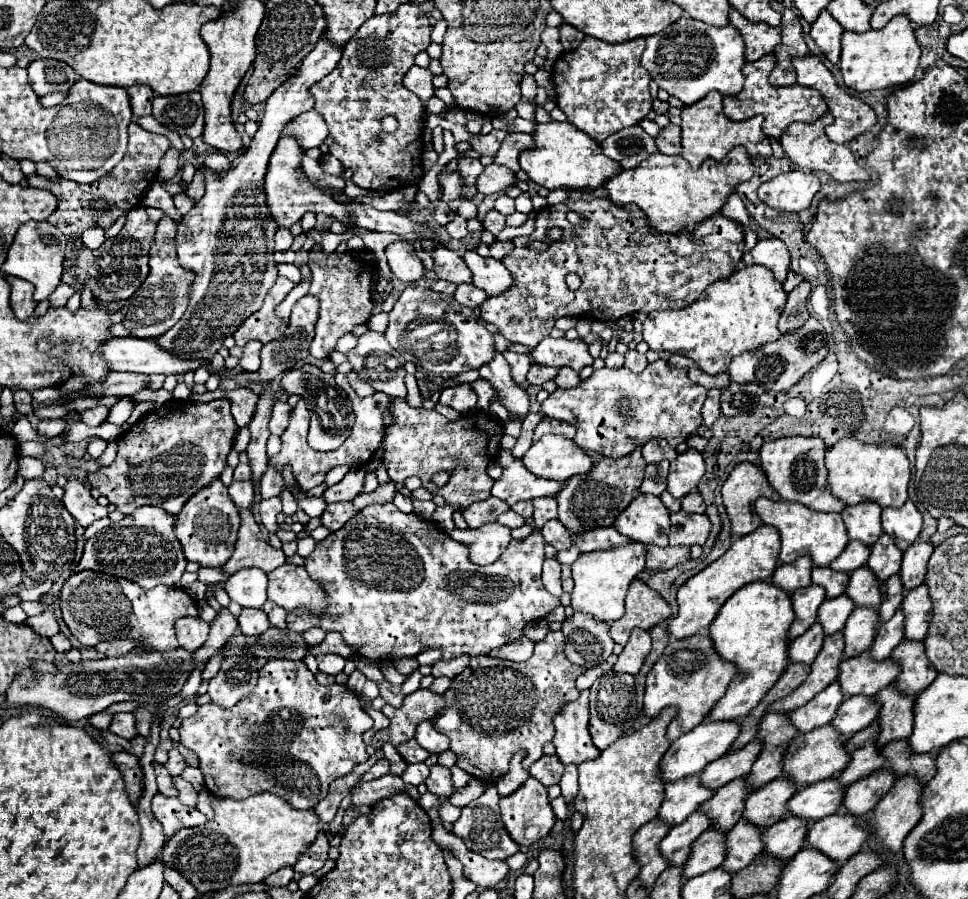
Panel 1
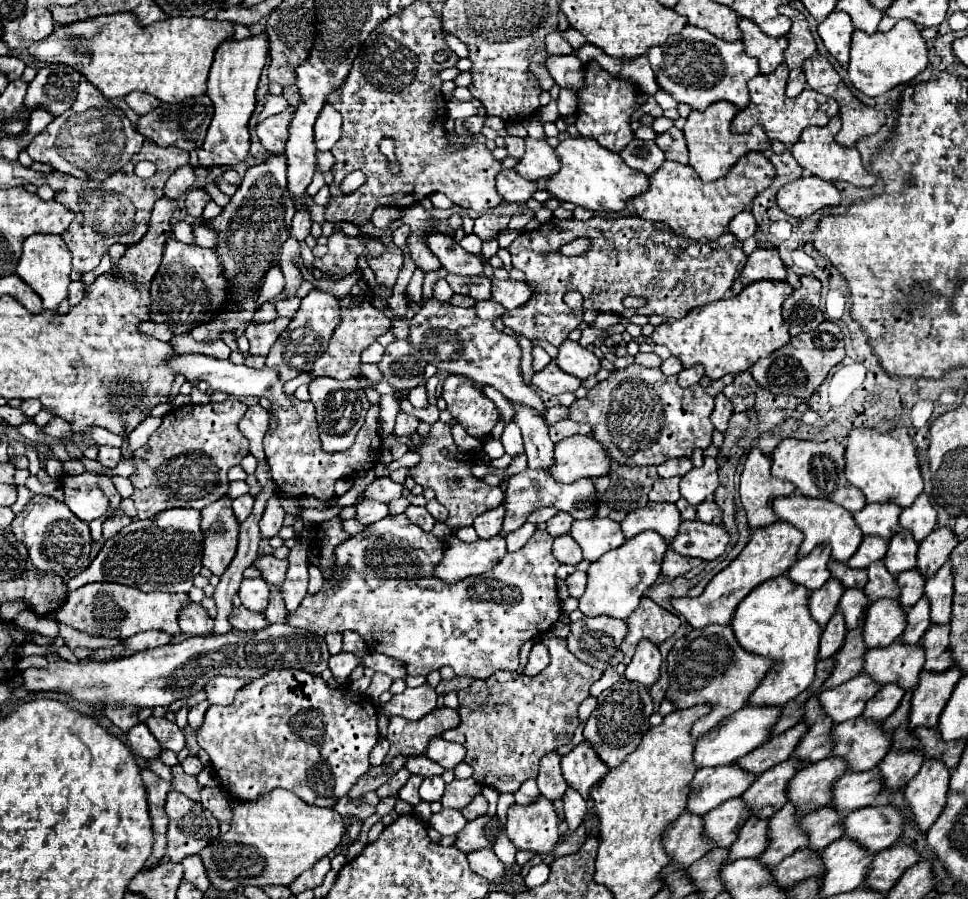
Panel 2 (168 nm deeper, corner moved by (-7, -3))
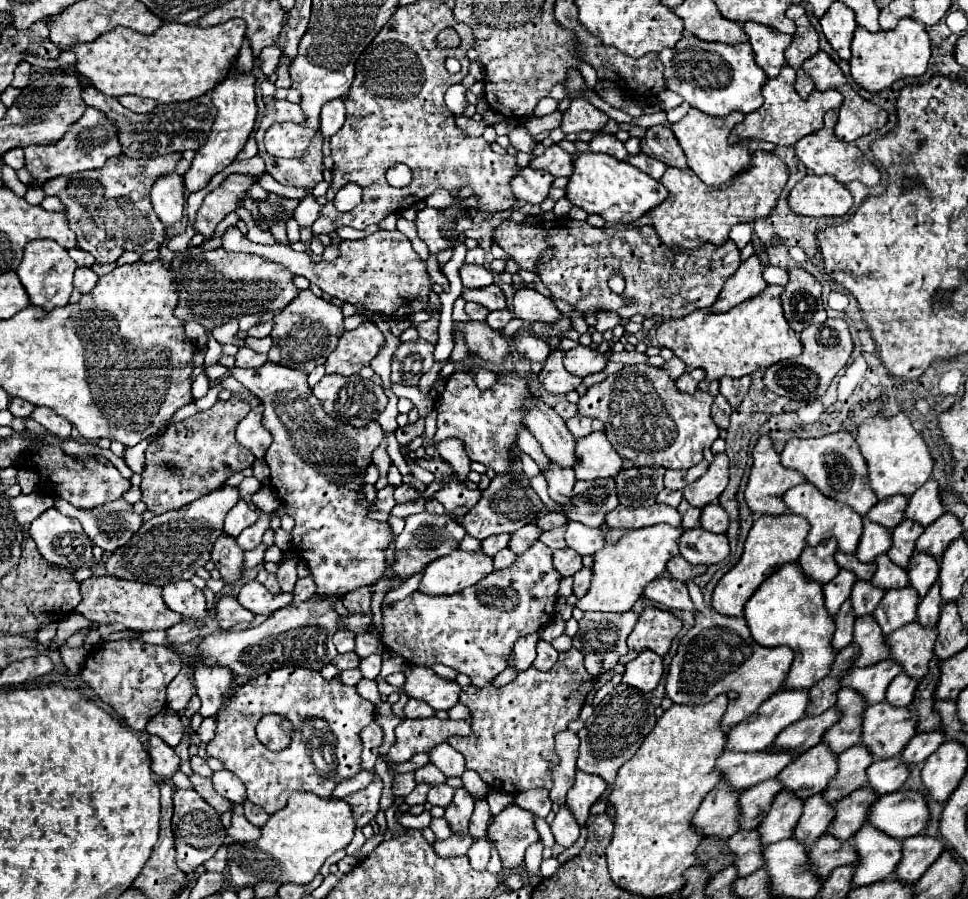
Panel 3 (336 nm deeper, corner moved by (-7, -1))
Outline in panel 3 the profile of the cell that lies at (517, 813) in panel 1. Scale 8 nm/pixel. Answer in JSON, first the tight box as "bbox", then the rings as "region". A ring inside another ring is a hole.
{"bbox":[489,803,539,869],"region":[[[515,803],[507,805],[497,817],[493,817],[493,823],[489,825],[489,837],[497,843],[497,851],[505,869],[519,867],[527,847],[539,841],[535,817]]]}

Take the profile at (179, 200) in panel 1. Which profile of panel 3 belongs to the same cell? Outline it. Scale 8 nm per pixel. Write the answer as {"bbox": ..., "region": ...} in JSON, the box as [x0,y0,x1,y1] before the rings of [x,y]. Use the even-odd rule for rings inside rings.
{"bbox":[195,173,255,237],"region":[[[233,173],[229,175],[215,191],[211,191],[203,205],[197,211],[195,231],[203,233],[205,237],[211,237],[215,231],[215,225],[231,211],[237,209],[237,201],[245,197],[249,185],[255,183],[255,177]]]}

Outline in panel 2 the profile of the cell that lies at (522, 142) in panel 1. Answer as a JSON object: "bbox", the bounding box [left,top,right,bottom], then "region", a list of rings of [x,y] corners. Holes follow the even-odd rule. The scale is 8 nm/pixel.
{"bbox":[515,139,561,181],"region":[[[525,139],[525,157],[519,161],[519,165],[515,167],[515,171],[519,175],[525,175],[533,181],[537,179],[549,179],[551,175],[557,173],[557,169],[561,167],[559,157],[555,153],[553,147],[549,147],[549,143],[545,139],[535,141],[535,139]]]}

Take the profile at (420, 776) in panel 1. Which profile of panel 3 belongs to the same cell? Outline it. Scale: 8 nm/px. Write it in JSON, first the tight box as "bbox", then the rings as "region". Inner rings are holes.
{"bbox":[427,783,455,807],"region":[[[447,783],[445,785],[433,785],[431,789],[429,789],[429,793],[427,793],[427,801],[431,803],[431,805],[439,805],[439,807],[447,807],[449,803],[451,803],[451,799],[453,799],[453,793],[455,793],[455,789],[453,787],[449,787]]]}

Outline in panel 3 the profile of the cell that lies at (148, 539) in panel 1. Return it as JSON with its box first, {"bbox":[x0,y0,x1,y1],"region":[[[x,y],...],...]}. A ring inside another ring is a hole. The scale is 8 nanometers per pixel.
{"bbox":[105,485,237,587],"region":[[[223,485],[217,489],[217,493],[209,493],[209,497],[193,501],[193,505],[183,505],[177,511],[169,511],[143,521],[141,529],[131,537],[129,545],[123,545],[105,561],[105,573],[117,579],[159,587],[169,585],[169,581],[191,581],[195,571],[205,567],[209,561],[213,543],[223,531],[223,519],[237,501],[237,489]]]}

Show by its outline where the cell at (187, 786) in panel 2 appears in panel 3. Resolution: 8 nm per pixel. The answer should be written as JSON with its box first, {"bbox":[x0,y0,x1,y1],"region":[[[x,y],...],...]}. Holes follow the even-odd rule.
{"bbox":[189,773,231,815],"region":[[[191,773],[191,775],[189,775],[189,781],[193,783],[193,789],[195,789],[213,809],[217,809],[219,815],[223,815],[225,811],[231,809],[231,803],[229,803],[225,797],[221,797],[221,795],[213,789],[211,779],[205,779],[205,777],[199,777],[199,775]]]}

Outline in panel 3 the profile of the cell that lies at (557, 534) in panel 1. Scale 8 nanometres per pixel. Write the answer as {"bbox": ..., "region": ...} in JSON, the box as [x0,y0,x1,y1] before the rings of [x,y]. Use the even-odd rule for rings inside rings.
{"bbox":[553,547,583,577],"region":[[[569,547],[565,549],[555,549],[553,551],[553,565],[555,569],[563,575],[563,577],[571,577],[573,573],[577,573],[583,565],[581,565],[581,555]]]}

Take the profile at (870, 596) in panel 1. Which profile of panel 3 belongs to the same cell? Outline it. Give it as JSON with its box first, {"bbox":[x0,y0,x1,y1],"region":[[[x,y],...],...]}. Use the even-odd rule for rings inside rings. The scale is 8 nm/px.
{"bbox":[871,555,909,591],"region":[[[879,555],[875,559],[875,565],[877,565],[877,571],[875,571],[871,583],[877,585],[879,589],[889,591],[889,589],[903,589],[903,587],[909,585],[907,571],[897,567],[897,565],[893,565],[887,555]]]}

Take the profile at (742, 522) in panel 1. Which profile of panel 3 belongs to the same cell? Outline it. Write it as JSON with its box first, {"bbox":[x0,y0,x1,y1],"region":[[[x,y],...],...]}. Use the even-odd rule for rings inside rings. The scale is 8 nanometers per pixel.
{"bbox":[745,435,805,515],"region":[[[767,435],[759,437],[755,449],[753,449],[753,467],[751,467],[751,475],[747,481],[747,489],[745,489],[745,501],[751,509],[753,515],[783,515],[787,511],[785,503],[783,503],[783,493],[795,485],[805,483],[805,477],[797,471],[785,469],[779,463],[779,455],[773,449],[773,443]]]}

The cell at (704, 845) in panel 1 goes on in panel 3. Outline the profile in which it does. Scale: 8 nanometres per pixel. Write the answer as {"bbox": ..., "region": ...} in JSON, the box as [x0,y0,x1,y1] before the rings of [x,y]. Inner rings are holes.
{"bbox":[757,789,803,847],"region":[[[785,789],[777,793],[769,809],[769,815],[765,815],[757,827],[761,845],[767,847],[781,839],[789,839],[801,817],[801,807],[803,807],[803,801],[797,799],[791,791]]]}

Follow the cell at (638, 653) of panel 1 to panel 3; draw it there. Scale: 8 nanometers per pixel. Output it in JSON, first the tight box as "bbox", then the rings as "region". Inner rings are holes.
{"bbox":[623,649,663,693],"region":[[[645,649],[639,653],[637,659],[625,665],[623,683],[649,693],[659,685],[661,675],[663,675],[663,659],[651,649]]]}

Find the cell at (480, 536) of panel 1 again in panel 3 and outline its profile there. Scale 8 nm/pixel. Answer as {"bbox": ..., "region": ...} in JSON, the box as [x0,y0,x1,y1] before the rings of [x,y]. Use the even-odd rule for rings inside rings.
{"bbox":[419,549,493,595],"region":[[[455,549],[453,553],[439,557],[437,561],[431,561],[429,567],[425,567],[419,591],[429,595],[459,593],[465,587],[471,587],[483,577],[487,577],[491,571],[493,557],[485,557],[481,549],[479,551]]]}

